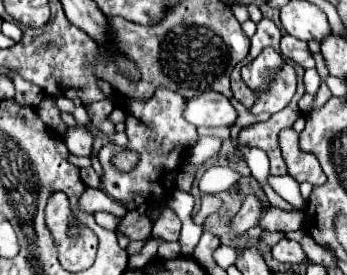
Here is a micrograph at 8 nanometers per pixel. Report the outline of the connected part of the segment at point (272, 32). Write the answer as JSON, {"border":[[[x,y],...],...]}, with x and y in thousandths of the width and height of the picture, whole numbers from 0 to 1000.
{"border":[[[758,62],[741,87],[735,124],[720,138],[718,200],[671,247],[666,295],[695,295],[695,265],[689,265],[695,247],[741,207],[741,200],[746,200],[758,178],[769,175],[769,167],[784,167],[790,178],[804,175],[810,135],[813,120],[790,80]]]}

